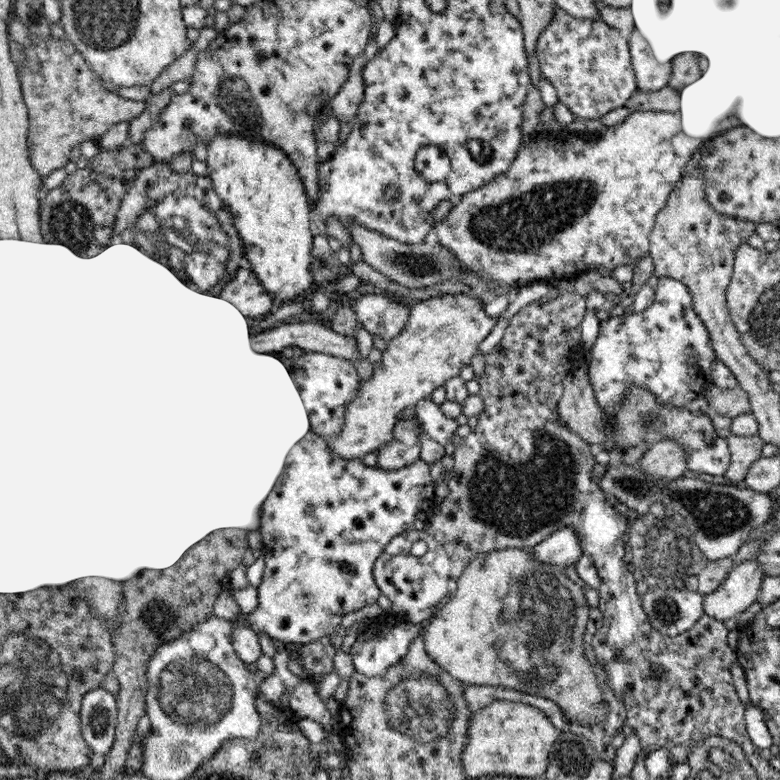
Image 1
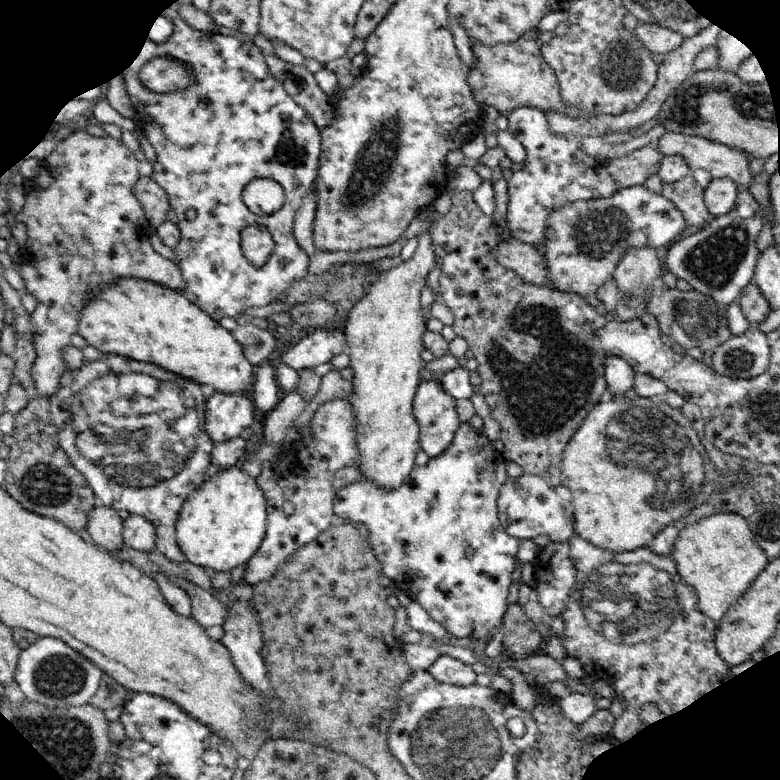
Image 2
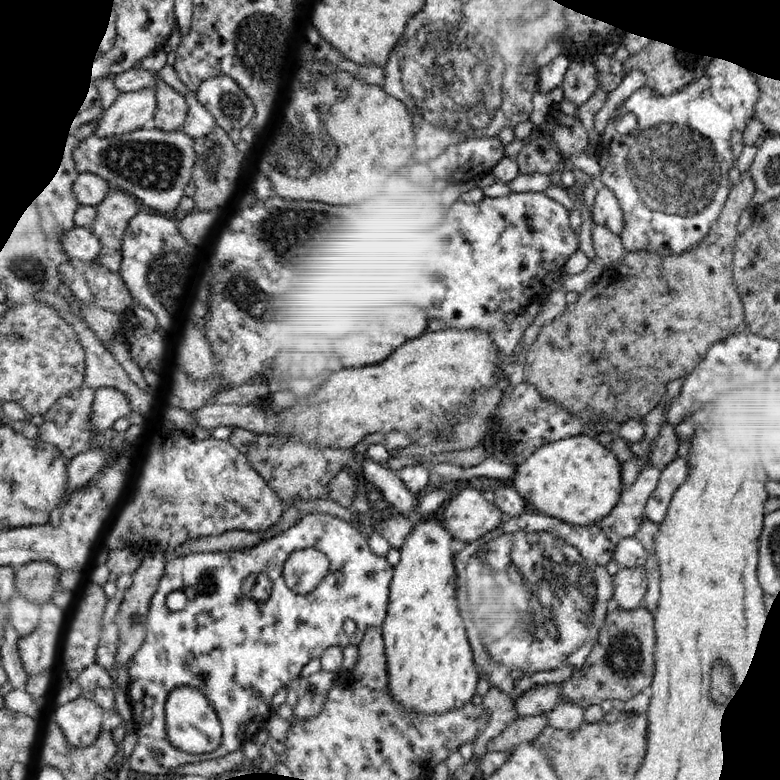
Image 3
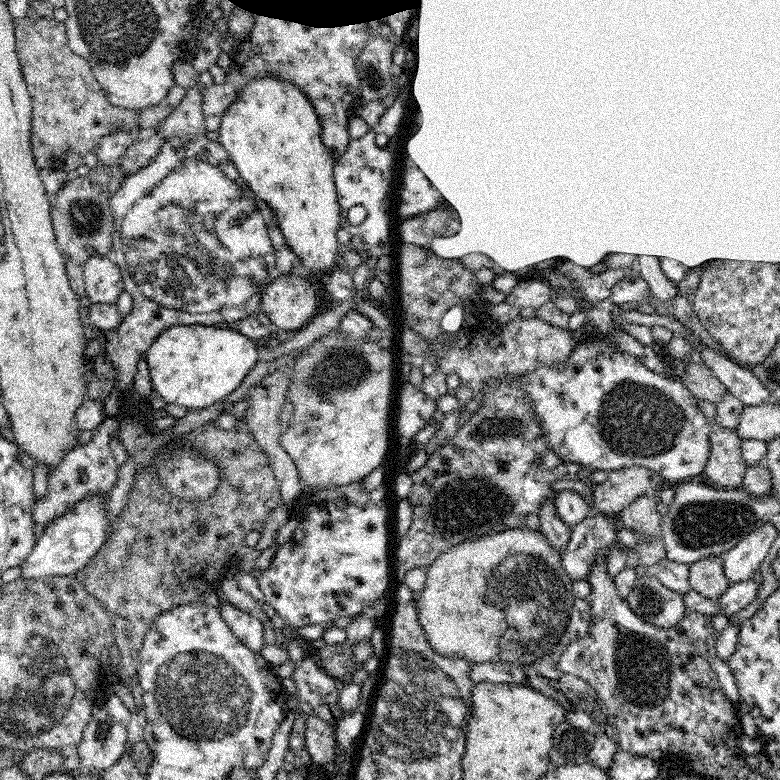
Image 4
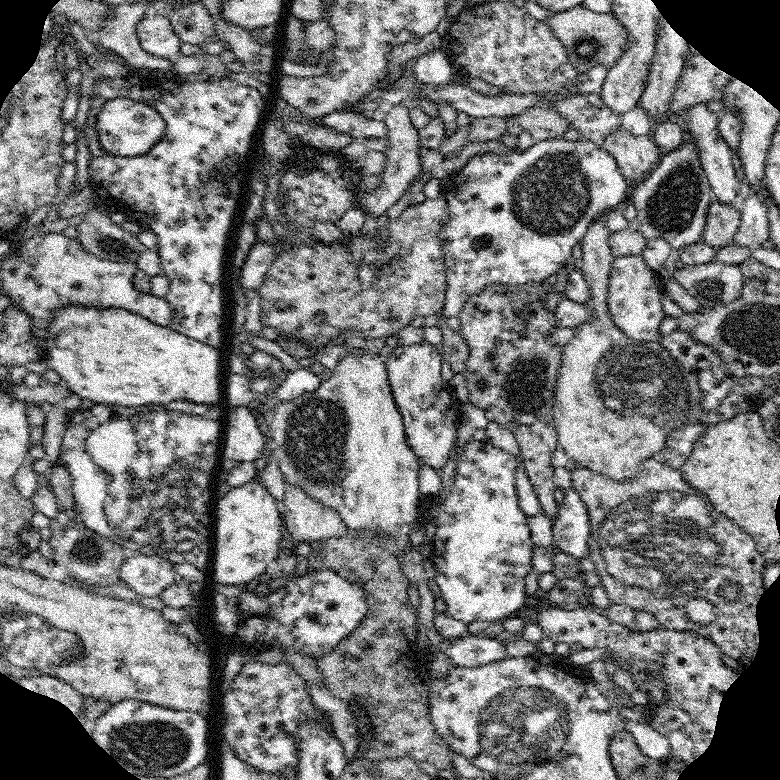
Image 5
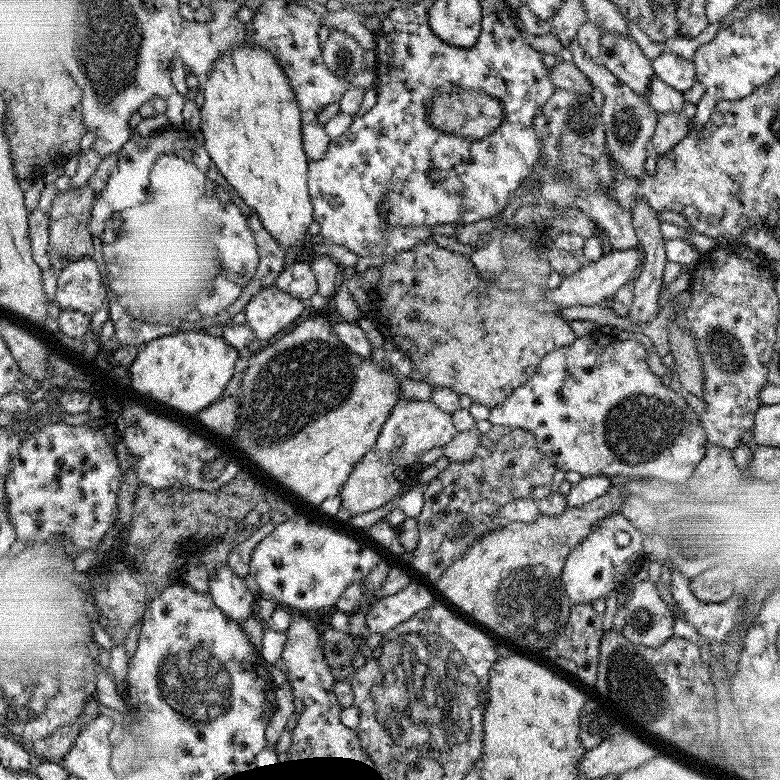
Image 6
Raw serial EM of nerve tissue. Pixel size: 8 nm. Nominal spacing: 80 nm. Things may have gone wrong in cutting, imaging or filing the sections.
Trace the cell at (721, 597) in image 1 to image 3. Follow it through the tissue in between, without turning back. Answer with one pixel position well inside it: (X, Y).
(131, 110)

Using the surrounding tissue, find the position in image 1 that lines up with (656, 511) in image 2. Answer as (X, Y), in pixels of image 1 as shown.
(500, 661)

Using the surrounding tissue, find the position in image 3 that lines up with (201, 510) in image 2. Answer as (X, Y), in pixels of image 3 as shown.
(576, 502)

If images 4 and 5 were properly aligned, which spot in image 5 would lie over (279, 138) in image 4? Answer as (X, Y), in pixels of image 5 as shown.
(123, 360)

